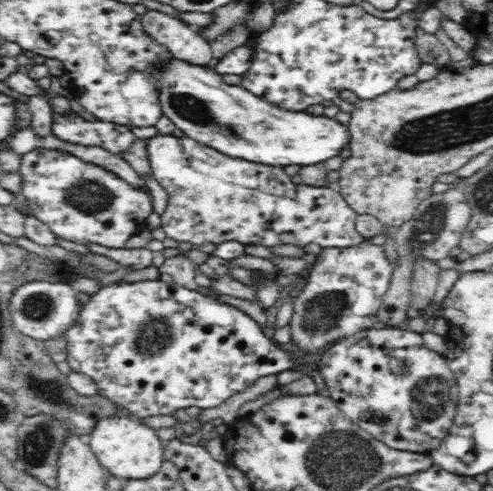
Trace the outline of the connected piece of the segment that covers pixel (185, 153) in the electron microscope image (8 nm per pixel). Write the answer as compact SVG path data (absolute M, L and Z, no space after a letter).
M158 135L150 139L147 150L153 177L169 197L168 207L161 213L161 228L168 238L178 243L191 243L196 247L204 243L218 246L226 241L238 241L244 245L262 245L266 248L276 245L304 248L310 243L316 243L323 249L344 249L366 241L355 227L357 213L336 187L292 183L280 167L224 156L216 149L186 136L178 138Z

